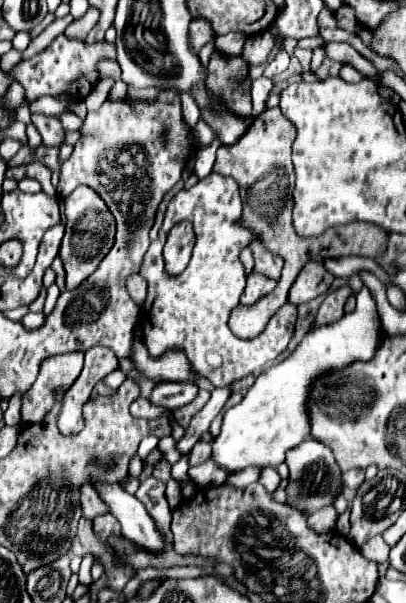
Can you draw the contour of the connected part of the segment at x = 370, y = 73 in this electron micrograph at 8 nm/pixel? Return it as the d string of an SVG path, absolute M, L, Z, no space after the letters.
M324 42L322 44L324 52L328 58L336 60L336 62L342 62L342 64L350 64L354 66L356 70L360 70L362 74L366 74L368 78L374 78L376 76L376 68L372 66L372 62L368 62L360 52L356 52L350 44L338 44L338 42Z

